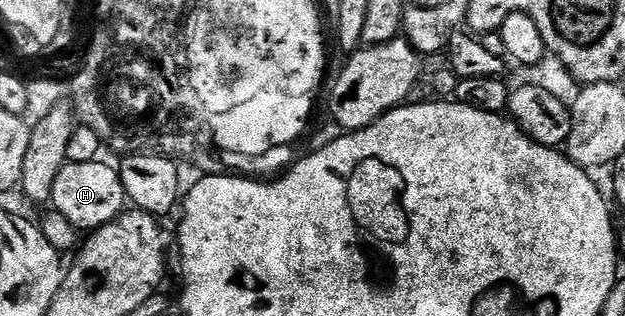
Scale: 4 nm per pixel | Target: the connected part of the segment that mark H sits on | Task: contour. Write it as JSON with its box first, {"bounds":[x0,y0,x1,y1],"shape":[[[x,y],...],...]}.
{"bounds":[50,162,129,233],"shape":[[[67,162],[61,173],[57,173],[57,181],[53,181],[50,206],[83,233],[90,233],[96,227],[104,227],[106,223],[122,215],[129,203],[118,170],[103,162]]]}

